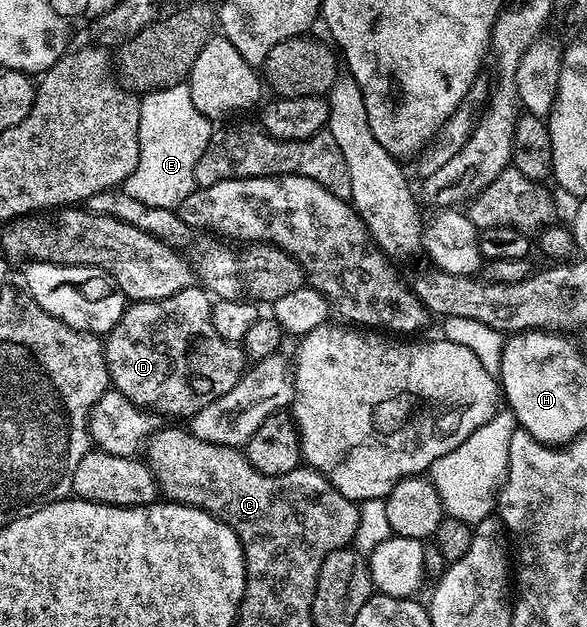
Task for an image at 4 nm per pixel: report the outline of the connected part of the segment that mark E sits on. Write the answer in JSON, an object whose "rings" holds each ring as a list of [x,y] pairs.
{"rings":[[[187,83],[143,93],[140,96],[138,166],[125,178],[122,191],[130,194],[130,198],[138,198],[147,208],[179,209],[180,203],[197,189],[194,166],[210,142],[213,127],[213,121],[194,106]]]}

